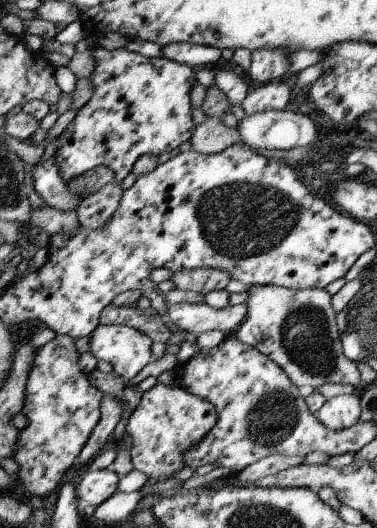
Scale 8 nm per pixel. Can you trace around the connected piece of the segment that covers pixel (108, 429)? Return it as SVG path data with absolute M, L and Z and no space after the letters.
M102 395L102 399L100 399L100 419L98 419L98 423L94 425L94 429L90 431L90 437L88 437L88 441L84 443L84 447L80 449L80 455L76 457L80 465L92 461L92 459L100 453L100 449L102 449L106 443L110 443L112 433L114 433L118 421L120 421L120 417L122 417L122 415L120 415L120 407L122 407L120 401Z

